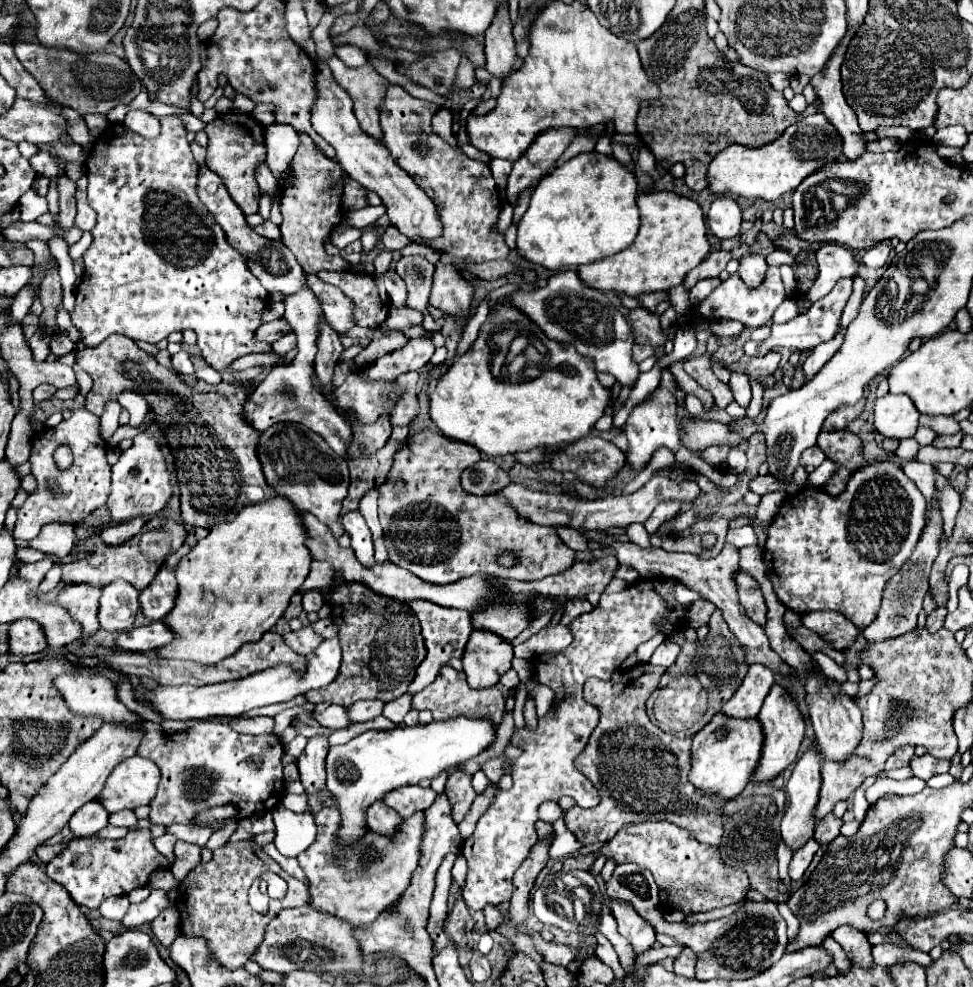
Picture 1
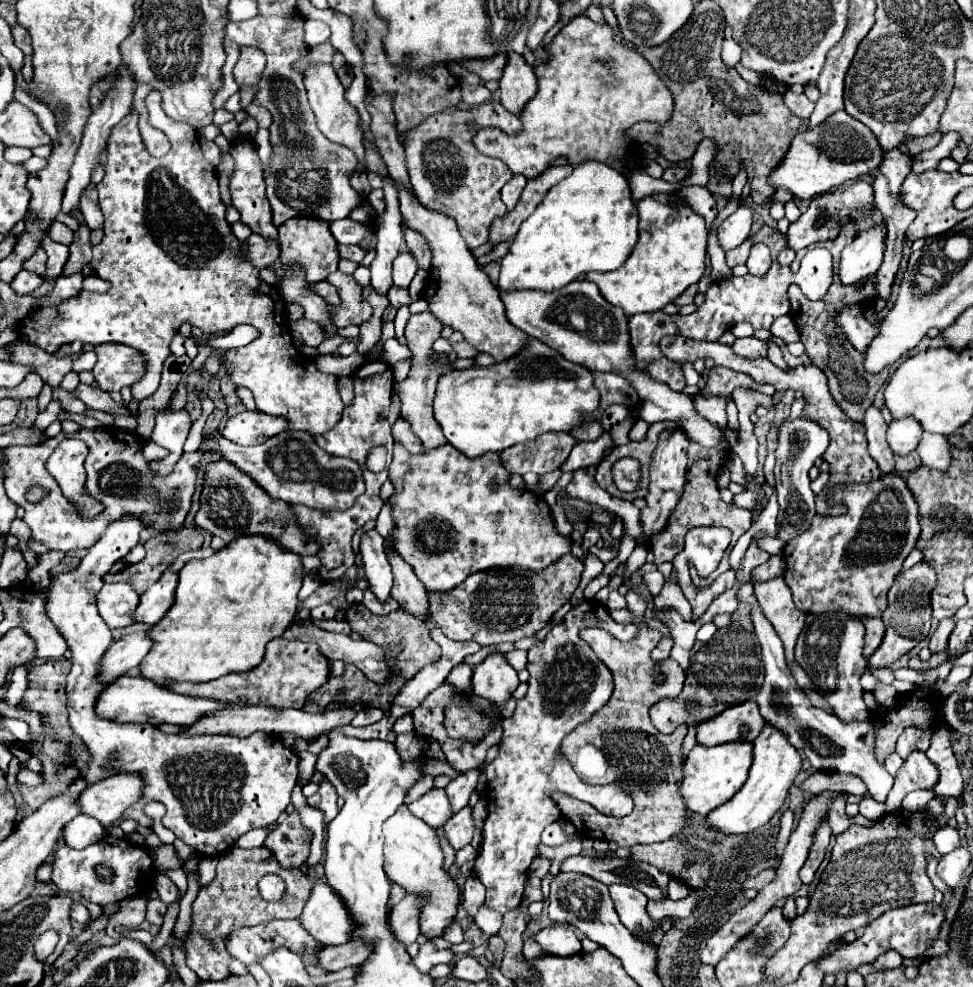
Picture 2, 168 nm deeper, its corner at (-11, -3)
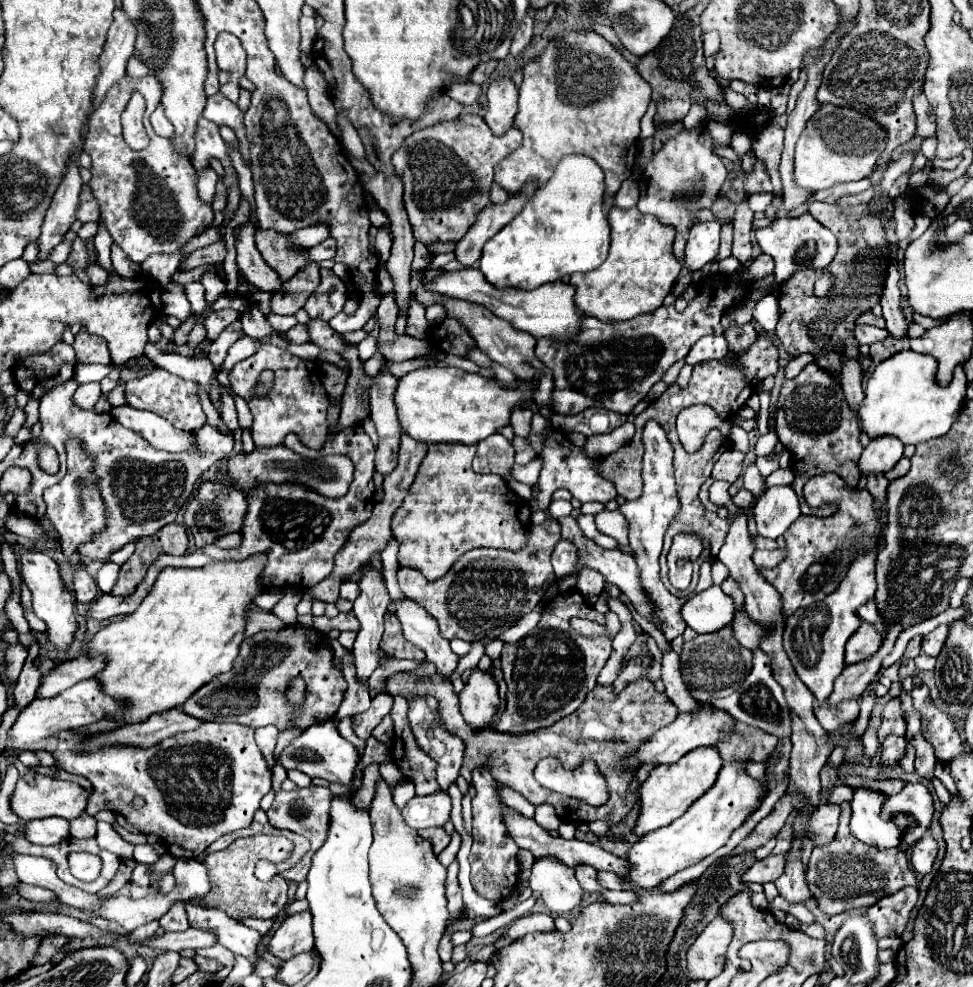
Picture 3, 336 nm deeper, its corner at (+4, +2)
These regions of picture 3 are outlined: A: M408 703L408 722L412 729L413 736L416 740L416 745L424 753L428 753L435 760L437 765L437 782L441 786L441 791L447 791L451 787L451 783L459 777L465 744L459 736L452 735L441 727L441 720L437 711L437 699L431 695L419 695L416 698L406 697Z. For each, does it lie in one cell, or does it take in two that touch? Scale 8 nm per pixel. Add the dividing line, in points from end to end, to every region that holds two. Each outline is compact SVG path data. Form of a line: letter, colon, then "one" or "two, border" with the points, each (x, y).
A: one

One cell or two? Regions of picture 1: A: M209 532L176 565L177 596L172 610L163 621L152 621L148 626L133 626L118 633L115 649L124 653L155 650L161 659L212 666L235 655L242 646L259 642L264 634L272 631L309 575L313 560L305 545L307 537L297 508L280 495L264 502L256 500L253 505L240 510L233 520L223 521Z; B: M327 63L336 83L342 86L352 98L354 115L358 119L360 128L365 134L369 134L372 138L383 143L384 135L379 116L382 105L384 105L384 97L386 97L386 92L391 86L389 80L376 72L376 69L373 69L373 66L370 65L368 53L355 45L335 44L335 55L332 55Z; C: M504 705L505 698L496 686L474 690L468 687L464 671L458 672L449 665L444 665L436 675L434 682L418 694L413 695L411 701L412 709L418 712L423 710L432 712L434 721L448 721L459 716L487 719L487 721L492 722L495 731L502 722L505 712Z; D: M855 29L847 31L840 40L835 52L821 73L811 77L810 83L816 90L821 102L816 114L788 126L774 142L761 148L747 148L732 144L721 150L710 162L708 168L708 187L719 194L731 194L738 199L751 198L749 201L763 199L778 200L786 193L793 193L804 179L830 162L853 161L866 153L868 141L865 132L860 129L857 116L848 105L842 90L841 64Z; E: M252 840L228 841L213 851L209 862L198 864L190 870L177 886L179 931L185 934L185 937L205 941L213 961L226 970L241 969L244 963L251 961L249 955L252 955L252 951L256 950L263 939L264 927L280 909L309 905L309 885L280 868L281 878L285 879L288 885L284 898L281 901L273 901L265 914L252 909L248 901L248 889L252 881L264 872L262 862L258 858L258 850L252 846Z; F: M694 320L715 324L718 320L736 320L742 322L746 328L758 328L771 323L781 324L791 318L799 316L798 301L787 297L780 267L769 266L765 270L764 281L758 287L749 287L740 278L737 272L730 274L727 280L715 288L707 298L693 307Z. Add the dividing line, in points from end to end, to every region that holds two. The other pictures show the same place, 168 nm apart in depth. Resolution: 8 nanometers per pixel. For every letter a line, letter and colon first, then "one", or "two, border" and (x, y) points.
A: two, border (163, 621), (172, 633), (172, 638), (169, 642), (154, 649)
B: two, border (335, 54), (347, 67), (359, 67), (366, 62), (369, 63)
C: one
D: two, border (819, 110), (838, 131), (842, 139), (842, 156), (844, 159)
E: one
F: two, border (786, 296), (773, 311), (770, 319), (771, 322)

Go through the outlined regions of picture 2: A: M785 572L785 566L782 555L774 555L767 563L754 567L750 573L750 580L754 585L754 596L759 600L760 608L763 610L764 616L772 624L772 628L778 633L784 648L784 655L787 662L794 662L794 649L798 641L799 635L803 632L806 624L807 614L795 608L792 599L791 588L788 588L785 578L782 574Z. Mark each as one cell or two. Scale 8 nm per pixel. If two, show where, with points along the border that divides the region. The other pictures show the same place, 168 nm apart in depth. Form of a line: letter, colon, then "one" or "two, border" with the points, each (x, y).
A: two, border (781, 576), (777, 575), (772, 579), (753, 582)

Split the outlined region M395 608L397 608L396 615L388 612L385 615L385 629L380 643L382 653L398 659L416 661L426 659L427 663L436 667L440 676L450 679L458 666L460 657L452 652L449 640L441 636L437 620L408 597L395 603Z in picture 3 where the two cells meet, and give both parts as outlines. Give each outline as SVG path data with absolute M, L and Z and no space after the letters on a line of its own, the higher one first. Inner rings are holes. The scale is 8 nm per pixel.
M408 597L395 603L395 608L404 637L423 650L427 663L434 665L440 676L450 679L460 657L452 652L449 640L441 636L437 620Z
M388 612L385 615L385 629L380 648L383 654L398 659L415 659L416 661L425 659L423 650L404 637L397 615Z

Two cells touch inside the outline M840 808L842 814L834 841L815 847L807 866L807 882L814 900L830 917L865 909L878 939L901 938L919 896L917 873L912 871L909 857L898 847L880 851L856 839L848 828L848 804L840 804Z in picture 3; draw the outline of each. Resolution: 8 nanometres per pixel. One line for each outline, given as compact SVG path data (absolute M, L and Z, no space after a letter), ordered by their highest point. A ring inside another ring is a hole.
M840 804L840 808L842 814L834 841L815 847L807 866L807 882L818 908L831 917L872 907L880 898L899 892L902 888L918 887L917 873L912 871L905 852L898 847L880 851L863 844L848 828L848 804Z
M908 886L892 895L880 898L872 907L865 909L865 915L873 925L873 932L879 938L901 938L909 924L910 912L918 900L917 887Z

